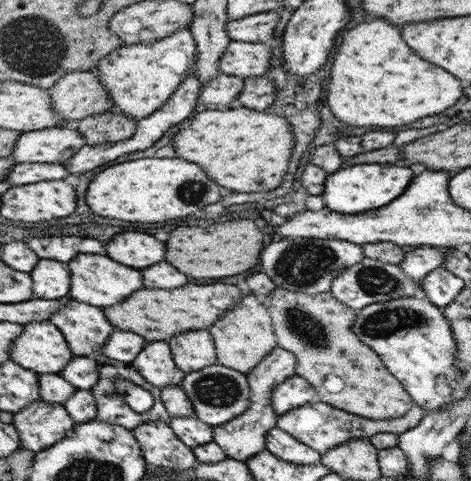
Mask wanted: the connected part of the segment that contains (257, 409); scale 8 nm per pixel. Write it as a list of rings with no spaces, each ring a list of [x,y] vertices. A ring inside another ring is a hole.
[[[276,347],[274,351],[263,359],[262,362],[246,375],[250,383],[251,396],[250,408],[242,415],[214,427],[213,442],[216,442],[228,458],[241,460],[246,463],[248,459],[266,450],[266,436],[272,428],[277,426],[277,412],[274,412],[272,390],[284,380],[296,374],[298,359],[286,349]]]

